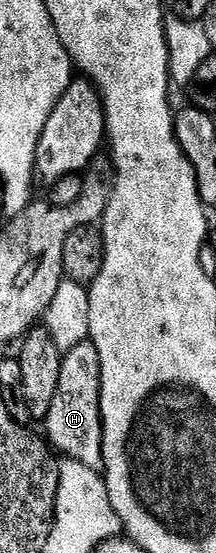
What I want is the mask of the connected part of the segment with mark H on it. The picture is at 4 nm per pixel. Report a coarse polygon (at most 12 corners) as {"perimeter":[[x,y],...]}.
{"perimeter":[[92,341],[62,356],[43,422],[58,454],[104,470],[101,364]]}

